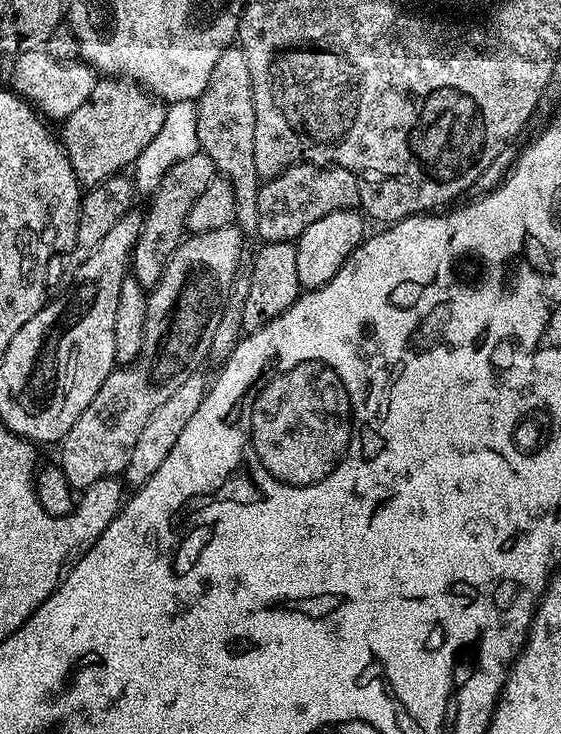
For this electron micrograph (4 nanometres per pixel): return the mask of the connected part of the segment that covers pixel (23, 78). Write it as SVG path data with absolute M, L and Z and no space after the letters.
M43 50L22 52L13 60L16 61L12 64L11 91L17 96L24 97L37 112L43 114L49 121L67 120L70 114L74 114L74 110L78 110L78 106L82 106L82 102L86 102L86 98L90 98L90 90L94 90L98 79L97 73L87 64L55 60Z

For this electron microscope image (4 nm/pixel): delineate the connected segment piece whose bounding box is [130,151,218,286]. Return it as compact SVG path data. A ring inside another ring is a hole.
M202 151L190 154L190 158L182 158L182 162L166 170L166 178L162 178L160 189L153 192L147 201L148 212L143 213L144 225L138 234L138 242L132 248L130 274L138 283L154 286L162 278L169 258L181 240L185 239L186 218L190 214L190 206L194 206L198 194L202 194L202 190L210 186L217 174L214 162Z

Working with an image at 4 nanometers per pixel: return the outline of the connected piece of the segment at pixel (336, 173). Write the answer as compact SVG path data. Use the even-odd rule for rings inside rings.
M301 162L265 179L258 190L258 226L255 235L261 241L273 244L283 240L292 242L318 218L334 214L343 208L355 209L360 203L360 182L345 168L321 166Z

